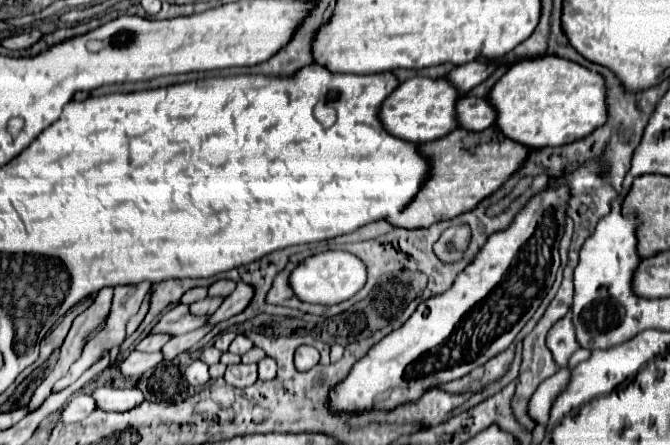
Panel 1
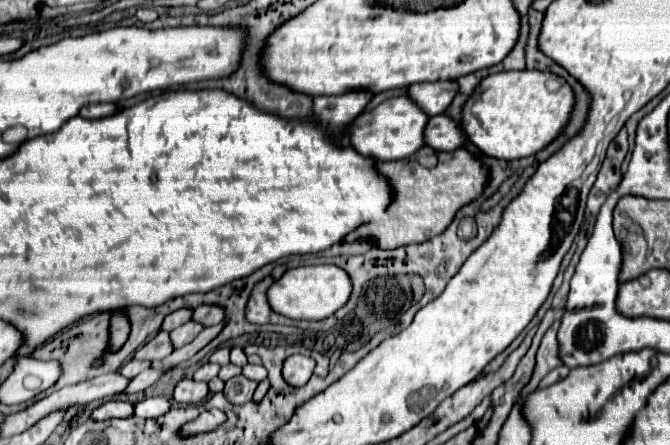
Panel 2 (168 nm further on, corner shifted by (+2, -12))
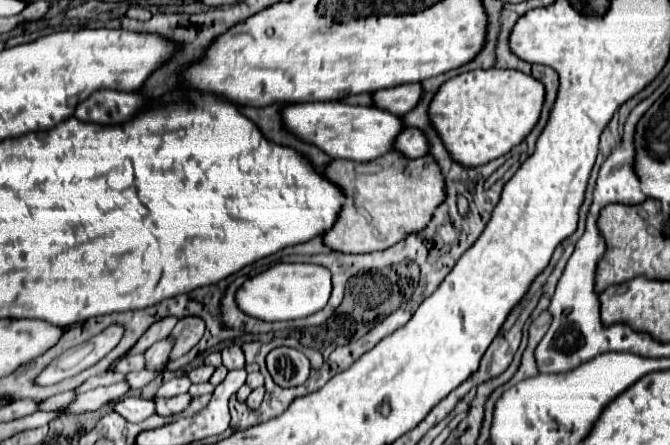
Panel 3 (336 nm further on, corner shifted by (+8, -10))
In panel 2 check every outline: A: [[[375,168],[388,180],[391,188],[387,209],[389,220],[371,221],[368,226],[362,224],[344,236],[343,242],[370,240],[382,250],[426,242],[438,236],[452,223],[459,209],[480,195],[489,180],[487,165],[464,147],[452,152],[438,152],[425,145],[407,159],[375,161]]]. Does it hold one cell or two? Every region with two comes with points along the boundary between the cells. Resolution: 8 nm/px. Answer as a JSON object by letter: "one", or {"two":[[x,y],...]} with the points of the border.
{"A":"one"}

